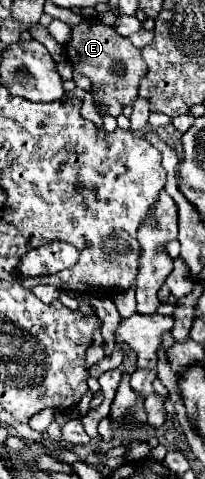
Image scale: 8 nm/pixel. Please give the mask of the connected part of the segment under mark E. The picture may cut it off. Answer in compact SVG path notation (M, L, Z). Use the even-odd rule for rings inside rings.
M86 18L78 26L72 28L72 40L66 46L68 60L72 66L86 74L92 82L92 98L98 114L108 114L108 116L120 116L122 108L132 104L138 94L138 84L146 76L146 62L136 46L120 34L112 26L104 26L98 18ZM114 62L124 62L126 74L116 76L112 74L112 64Z

